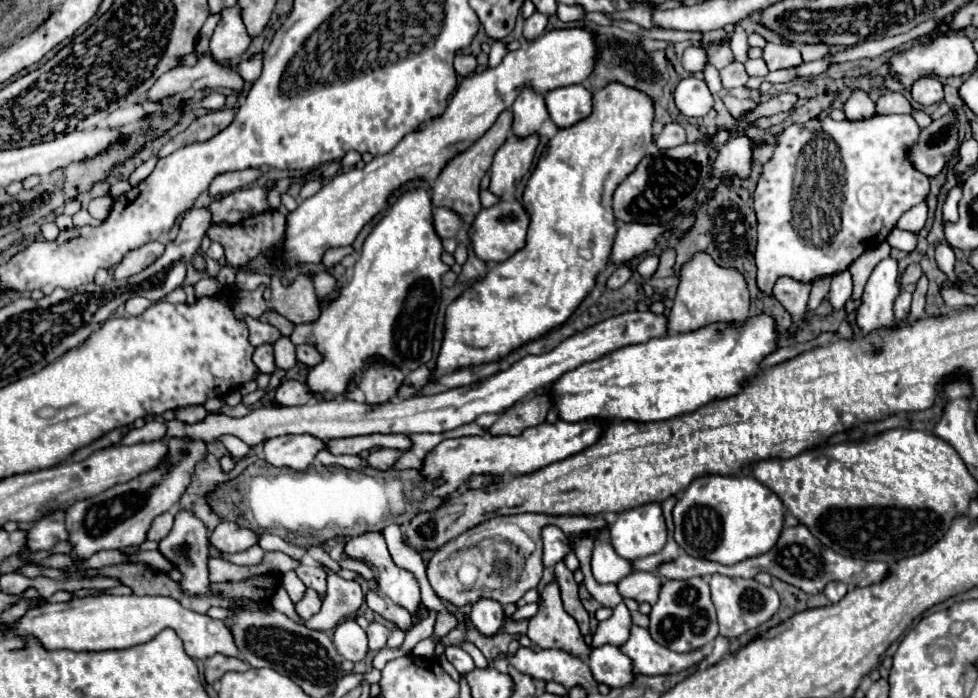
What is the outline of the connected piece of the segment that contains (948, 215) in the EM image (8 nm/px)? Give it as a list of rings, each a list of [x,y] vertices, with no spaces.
[[[952,187],[946,193],[944,205],[942,205],[942,223],[944,225],[958,221],[958,201],[960,201],[960,197],[962,197],[962,189],[960,187]]]

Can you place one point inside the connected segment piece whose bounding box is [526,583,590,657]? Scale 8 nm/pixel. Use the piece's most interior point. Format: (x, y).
(550, 628)

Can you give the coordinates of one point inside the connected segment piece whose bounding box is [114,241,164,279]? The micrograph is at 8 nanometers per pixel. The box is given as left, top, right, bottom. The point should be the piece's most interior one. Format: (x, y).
(140, 258)

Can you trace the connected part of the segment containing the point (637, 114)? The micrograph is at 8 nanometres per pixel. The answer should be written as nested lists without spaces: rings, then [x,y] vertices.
[[[612,81],[592,93],[590,117],[574,123],[572,127],[560,129],[550,139],[524,189],[524,207],[530,215],[526,247],[512,255],[508,261],[498,263],[492,271],[488,271],[484,279],[476,281],[448,307],[444,343],[436,361],[434,377],[442,377],[460,367],[496,361],[508,355],[512,349],[538,339],[550,329],[562,325],[575,312],[580,301],[592,291],[596,275],[608,263],[616,235],[612,193],[646,155],[646,147],[652,143],[652,121],[652,99],[638,89]]]

